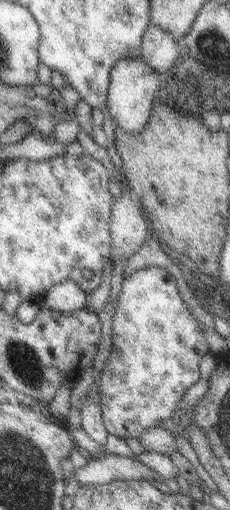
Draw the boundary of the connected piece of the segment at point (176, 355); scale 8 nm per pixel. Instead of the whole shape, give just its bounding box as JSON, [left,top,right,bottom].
[98,268,209,439]

